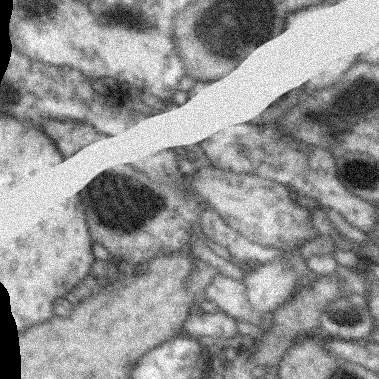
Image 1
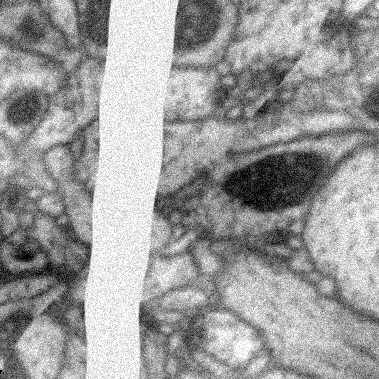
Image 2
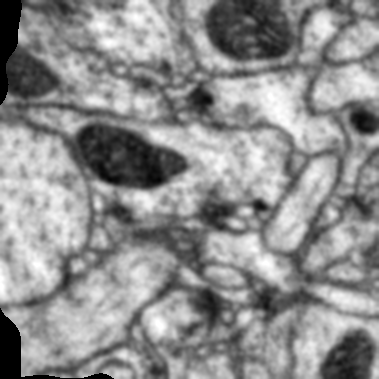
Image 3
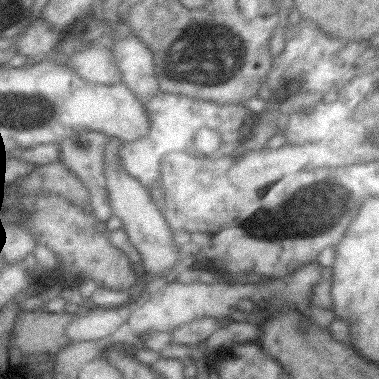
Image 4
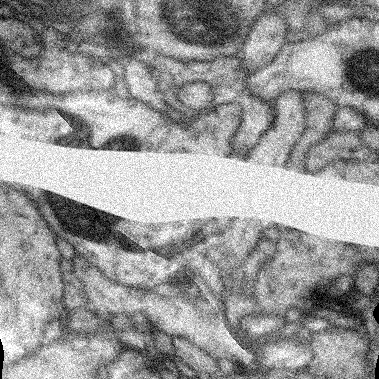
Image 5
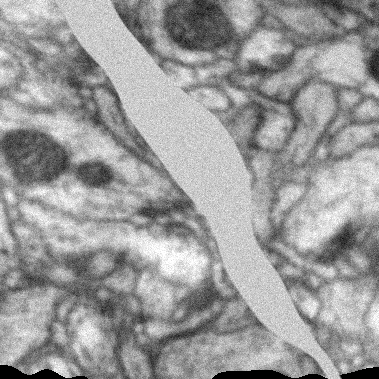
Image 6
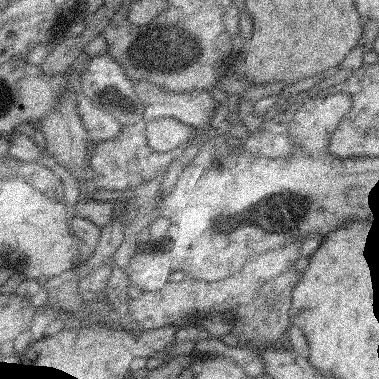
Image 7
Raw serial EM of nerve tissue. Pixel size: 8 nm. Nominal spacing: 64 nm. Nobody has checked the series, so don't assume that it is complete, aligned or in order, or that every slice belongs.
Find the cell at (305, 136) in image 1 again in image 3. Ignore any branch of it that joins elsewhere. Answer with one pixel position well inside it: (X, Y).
(363, 37)

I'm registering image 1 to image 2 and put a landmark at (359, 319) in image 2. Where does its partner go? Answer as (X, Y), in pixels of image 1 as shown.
(38, 341)

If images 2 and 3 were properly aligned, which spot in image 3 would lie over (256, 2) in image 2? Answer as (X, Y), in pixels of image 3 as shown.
(167, 10)

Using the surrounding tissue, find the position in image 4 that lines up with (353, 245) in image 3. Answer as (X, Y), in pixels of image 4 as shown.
(93, 269)

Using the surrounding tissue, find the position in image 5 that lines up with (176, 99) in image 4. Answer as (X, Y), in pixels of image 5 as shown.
(228, 60)

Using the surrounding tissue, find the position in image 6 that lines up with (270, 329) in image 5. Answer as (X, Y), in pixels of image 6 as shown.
(290, 266)

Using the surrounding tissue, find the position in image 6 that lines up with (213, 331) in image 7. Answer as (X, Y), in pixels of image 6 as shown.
(101, 276)

